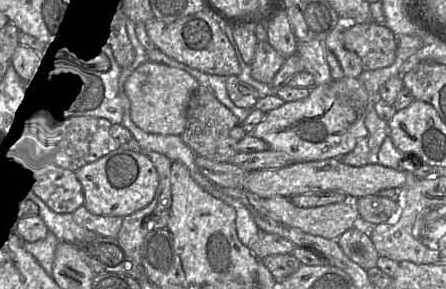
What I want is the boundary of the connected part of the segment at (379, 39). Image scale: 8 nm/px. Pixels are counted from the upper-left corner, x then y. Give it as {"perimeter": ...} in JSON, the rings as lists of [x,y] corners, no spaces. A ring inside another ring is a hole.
{"perimeter":[[[356,24],[343,31],[343,40],[359,56],[364,71],[388,67],[396,58],[397,36],[386,25]]]}

